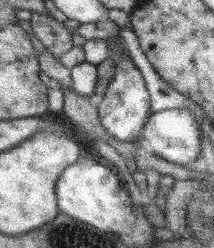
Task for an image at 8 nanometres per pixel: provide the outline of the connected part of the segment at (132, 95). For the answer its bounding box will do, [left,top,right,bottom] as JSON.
[98,34,150,142]

